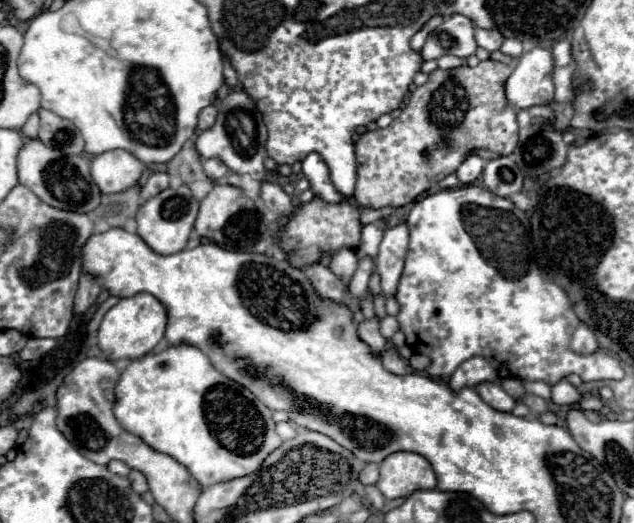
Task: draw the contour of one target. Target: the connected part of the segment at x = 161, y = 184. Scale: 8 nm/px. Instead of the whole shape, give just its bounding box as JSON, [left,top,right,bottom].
[141,174,169,200]

